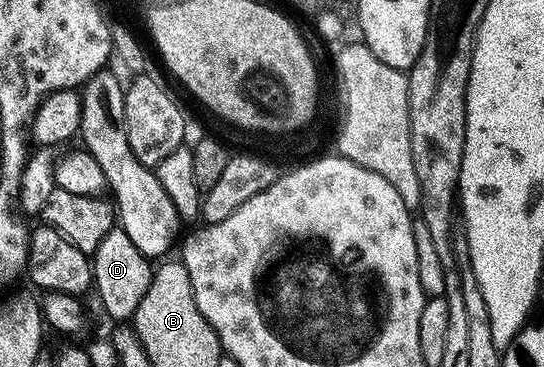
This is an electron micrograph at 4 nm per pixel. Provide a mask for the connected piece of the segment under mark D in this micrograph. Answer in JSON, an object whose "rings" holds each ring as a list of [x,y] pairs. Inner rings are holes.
{"rings":[[[119,227],[107,231],[99,243],[99,247],[91,255],[93,267],[93,289],[97,297],[101,300],[101,305],[105,308],[105,313],[113,323],[128,322],[143,303],[143,295],[147,295],[147,287],[151,287],[153,279],[154,262],[131,243],[127,236],[127,231]]]}

